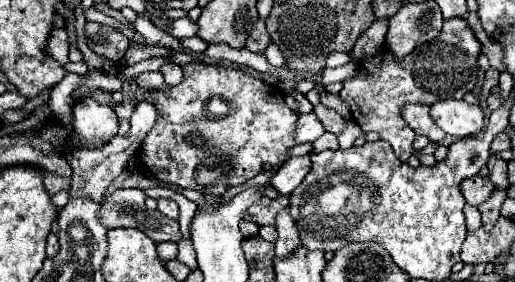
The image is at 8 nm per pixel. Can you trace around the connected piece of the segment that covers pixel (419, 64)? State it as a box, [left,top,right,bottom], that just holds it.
[341,19,481,161]

